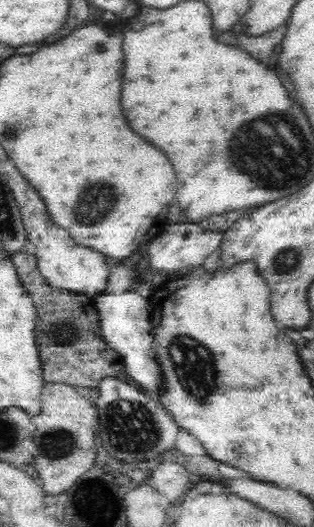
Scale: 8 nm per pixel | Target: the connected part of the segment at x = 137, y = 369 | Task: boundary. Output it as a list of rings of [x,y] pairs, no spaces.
[[[127,291],[123,294],[97,294],[92,298],[100,324],[100,333],[109,348],[116,350],[125,363],[125,370],[139,384],[140,388],[153,390],[161,388],[163,384],[155,352],[152,346],[152,322],[150,297],[137,292]]]

